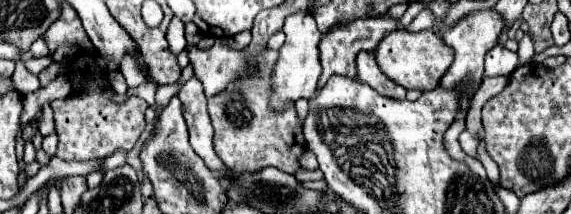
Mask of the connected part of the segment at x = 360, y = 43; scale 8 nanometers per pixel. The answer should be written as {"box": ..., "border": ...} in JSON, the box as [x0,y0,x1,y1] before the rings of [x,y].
{"box":[320,18,398,86],"border":[[[356,18],[348,24],[338,24],[338,26],[332,26],[322,42],[320,42],[320,64],[322,64],[322,76],[320,76],[320,86],[326,84],[326,80],[332,76],[332,74],[342,74],[342,76],[350,76],[354,78],[356,76],[356,54],[360,50],[366,50],[366,52],[372,52],[378,42],[382,40],[382,36],[388,32],[388,30],[394,30],[398,26],[396,20],[392,18]]]}

